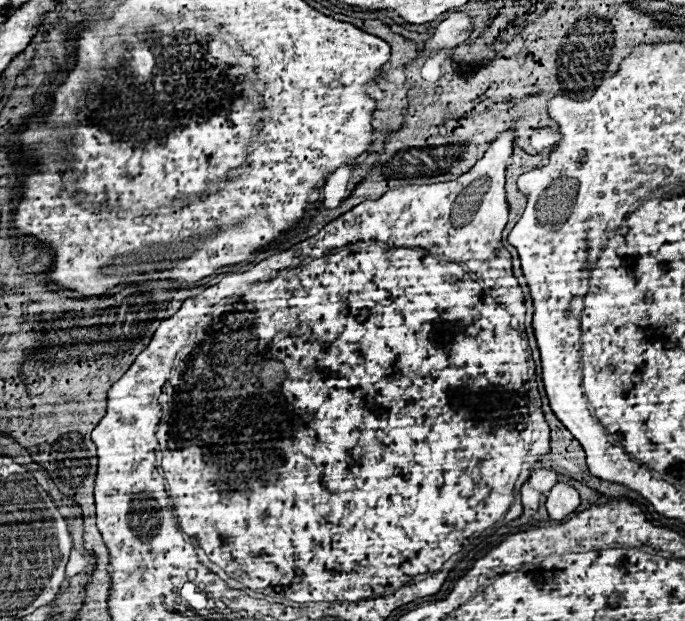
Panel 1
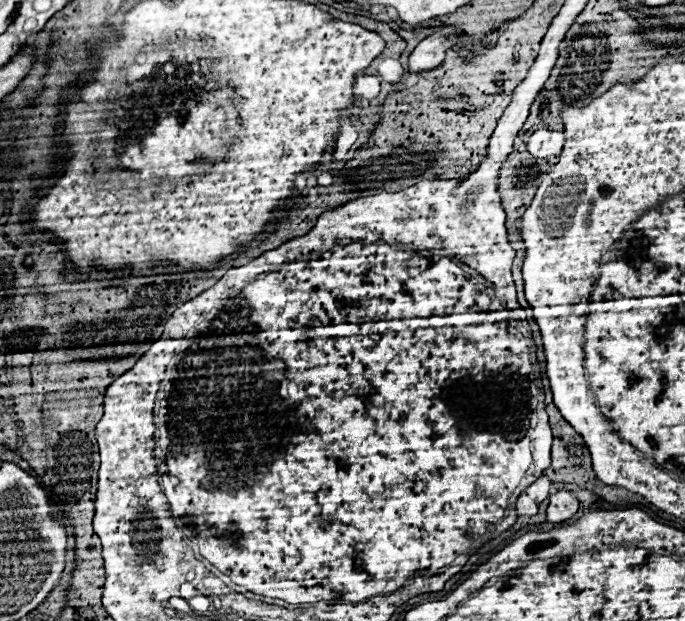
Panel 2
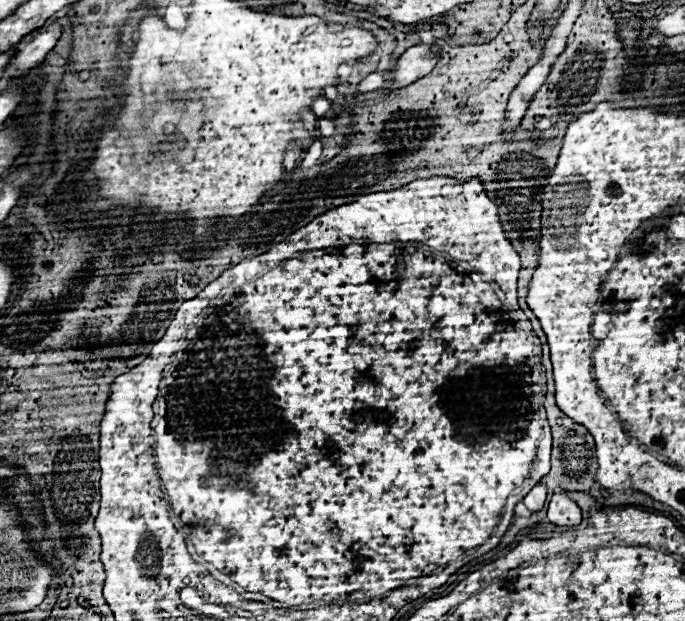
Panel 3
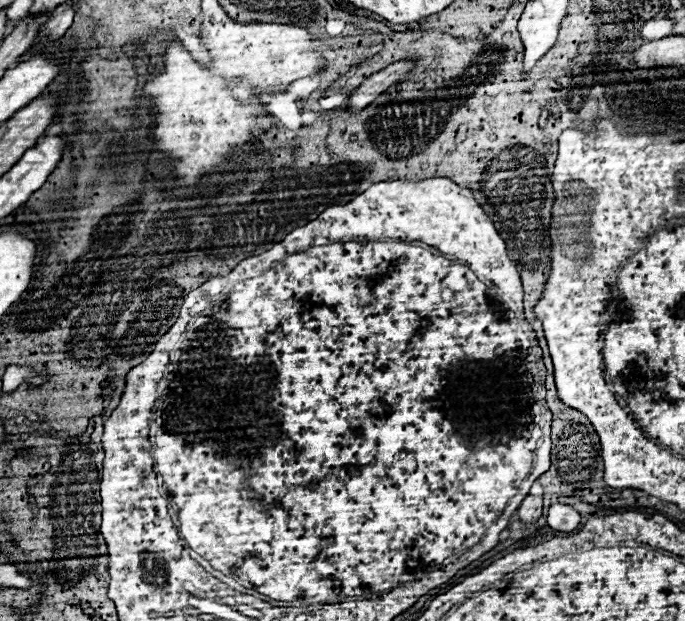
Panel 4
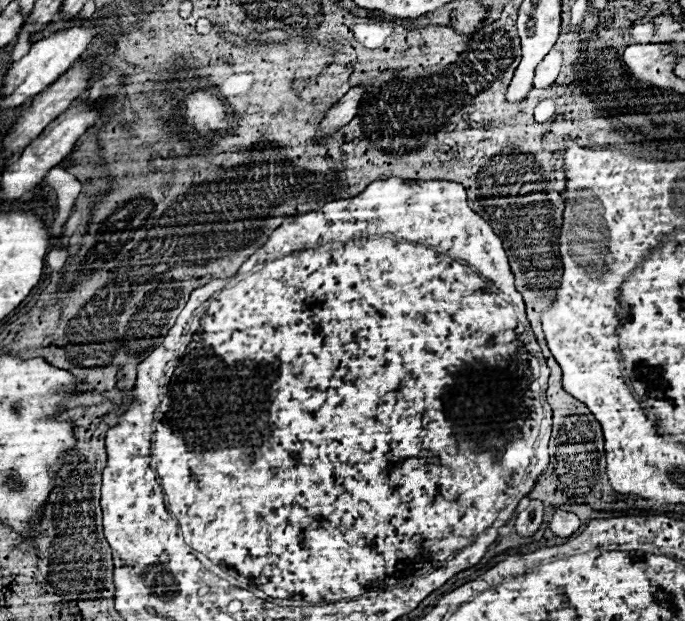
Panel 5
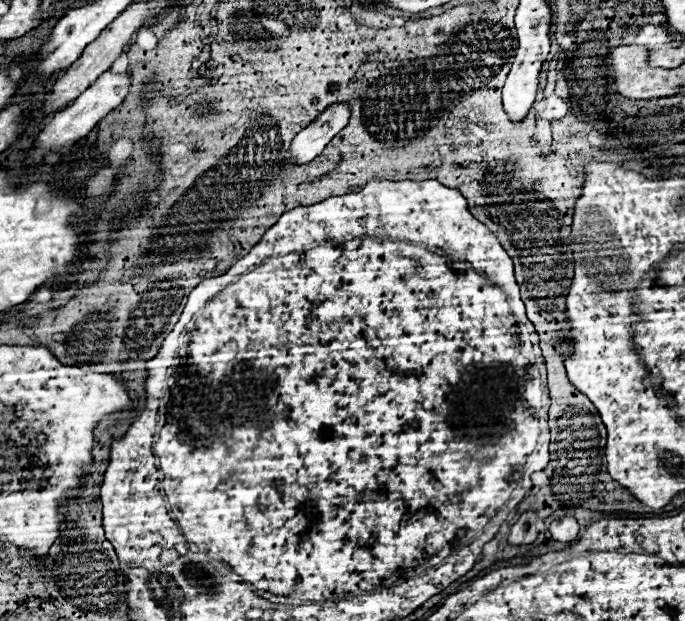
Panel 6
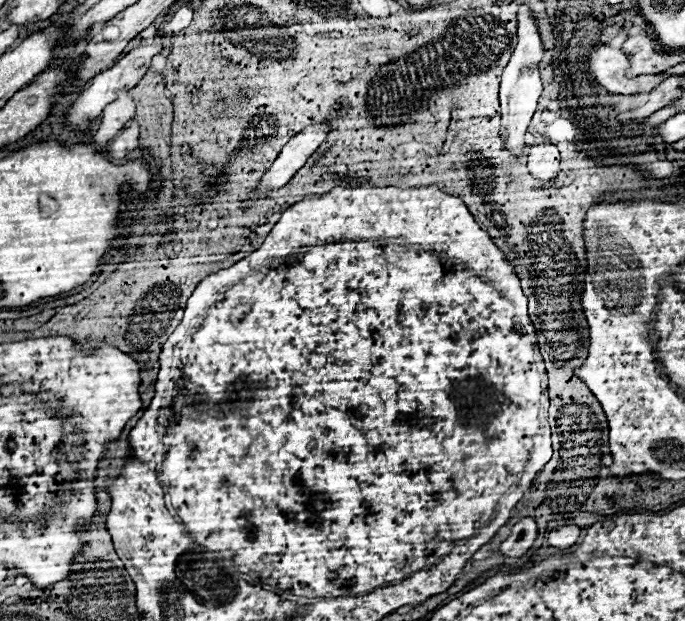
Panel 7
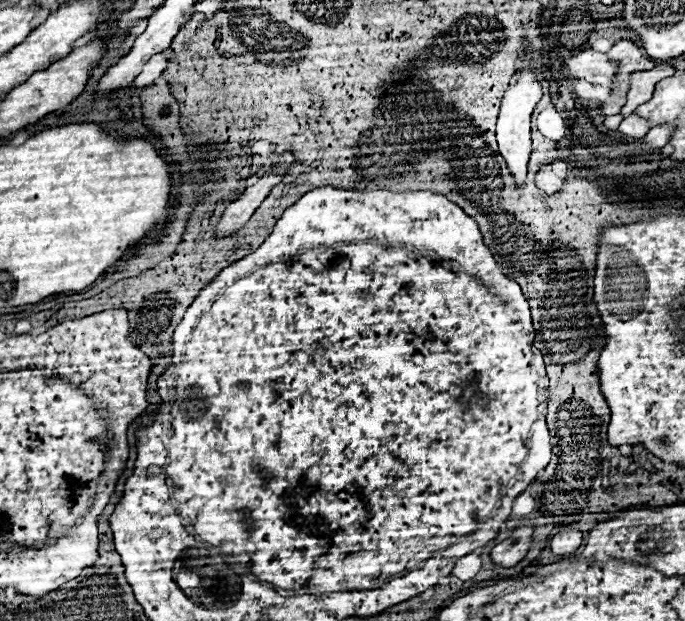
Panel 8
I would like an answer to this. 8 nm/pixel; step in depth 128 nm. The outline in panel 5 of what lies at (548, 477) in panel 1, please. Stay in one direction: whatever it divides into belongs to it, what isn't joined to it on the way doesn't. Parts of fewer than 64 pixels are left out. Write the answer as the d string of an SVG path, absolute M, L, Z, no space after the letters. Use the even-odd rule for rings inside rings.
M532 500L526 510L522 510L516 518L516 534L518 536L534 536L542 526L544 506L540 500Z

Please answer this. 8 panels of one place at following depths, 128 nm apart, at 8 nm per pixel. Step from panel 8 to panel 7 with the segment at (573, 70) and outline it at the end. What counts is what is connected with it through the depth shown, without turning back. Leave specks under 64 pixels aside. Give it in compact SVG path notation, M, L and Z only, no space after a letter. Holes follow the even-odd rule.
M610 46L594 48L588 58L590 76L614 94L648 94L666 78L662 74L642 74L628 78L628 64L628 56L622 50Z

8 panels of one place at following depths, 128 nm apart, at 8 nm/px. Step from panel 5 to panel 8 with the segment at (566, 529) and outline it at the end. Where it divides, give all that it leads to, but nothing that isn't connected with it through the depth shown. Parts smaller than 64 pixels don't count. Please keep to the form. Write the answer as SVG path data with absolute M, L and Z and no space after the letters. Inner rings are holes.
M564 530L552 536L550 540L550 550L556 556L570 556L578 550L578 546L582 544L582 532L580 530Z

